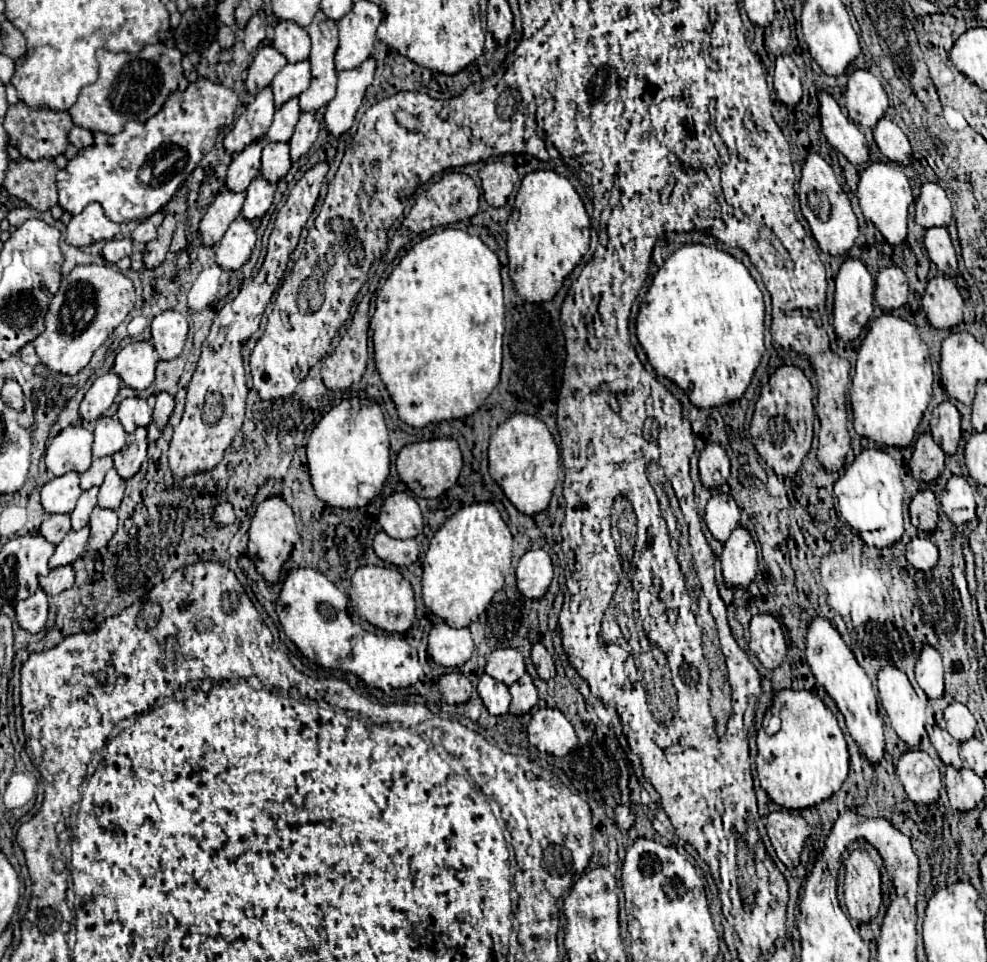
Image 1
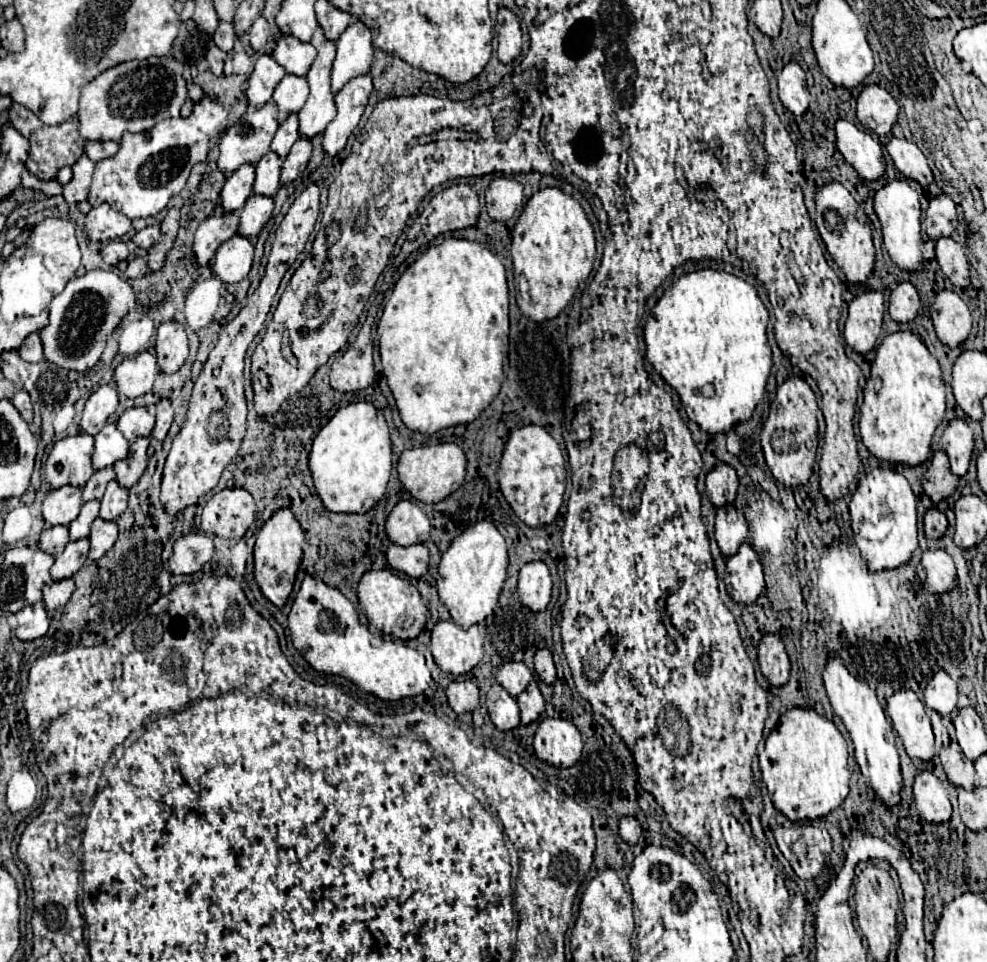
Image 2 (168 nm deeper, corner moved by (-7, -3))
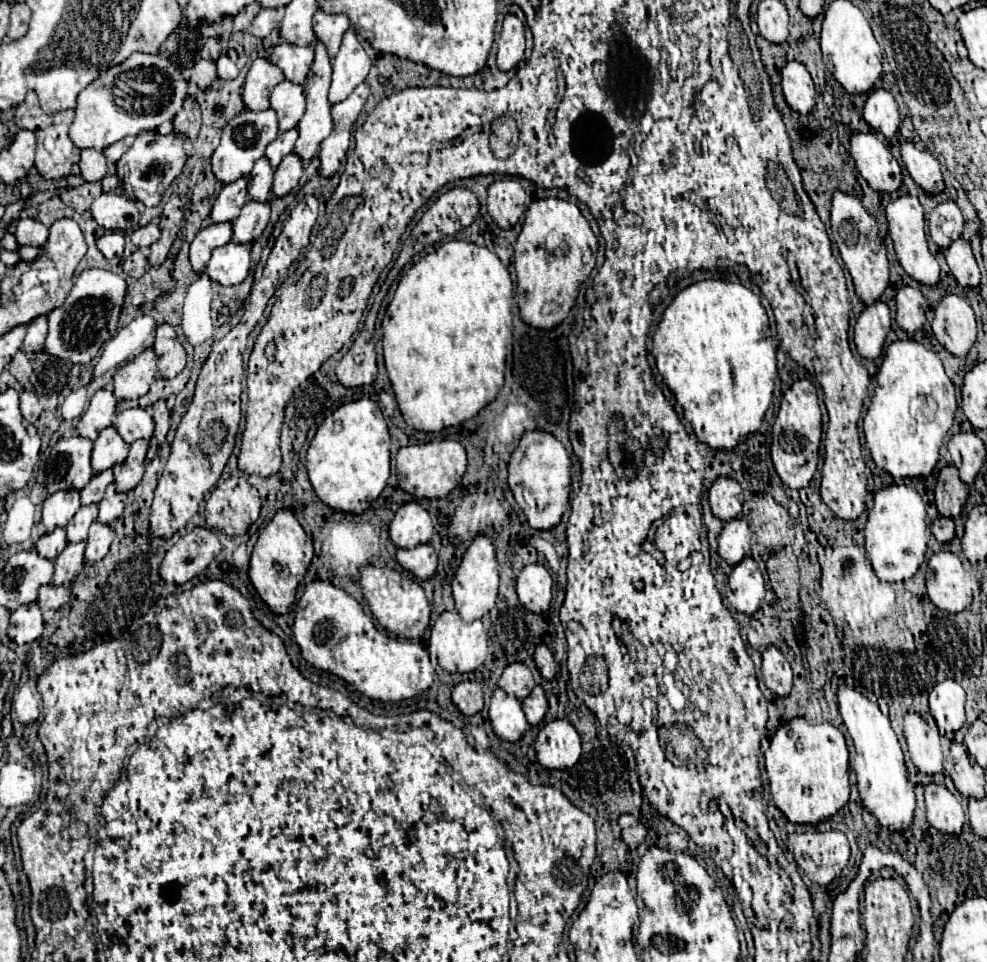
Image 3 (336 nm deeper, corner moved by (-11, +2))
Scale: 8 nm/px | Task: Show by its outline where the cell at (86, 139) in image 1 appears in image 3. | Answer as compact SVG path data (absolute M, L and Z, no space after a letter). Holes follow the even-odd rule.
M126 137L126 139L120 139L120 141L116 141L116 143L112 143L110 147L106 147L104 149L104 155L112 161L112 163L116 163L126 151L128 151L128 147L132 145L132 141L134 141L134 137Z

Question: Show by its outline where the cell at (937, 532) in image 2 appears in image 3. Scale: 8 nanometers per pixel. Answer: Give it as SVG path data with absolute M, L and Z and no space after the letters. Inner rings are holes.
M938 517L932 527L932 535L938 539L938 543L948 543L954 537L954 521L948 517Z

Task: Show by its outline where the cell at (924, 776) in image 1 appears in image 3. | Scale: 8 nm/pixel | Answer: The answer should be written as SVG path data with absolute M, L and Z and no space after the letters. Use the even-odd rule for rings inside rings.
M930 783L924 791L928 823L942 833L960 833L964 825L964 811L960 801L948 791L946 785Z

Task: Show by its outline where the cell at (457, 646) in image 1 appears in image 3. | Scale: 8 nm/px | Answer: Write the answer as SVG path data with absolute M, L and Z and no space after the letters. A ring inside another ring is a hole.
M444 611L438 621L432 627L432 639L430 639L430 649L436 651L438 663L444 671L448 673L468 673L479 668L488 656L487 632L482 627L482 621L474 623L464 623L462 617L456 611Z

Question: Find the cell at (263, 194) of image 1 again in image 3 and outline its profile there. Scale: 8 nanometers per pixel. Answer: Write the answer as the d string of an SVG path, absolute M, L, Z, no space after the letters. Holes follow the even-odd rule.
M250 199L242 207L238 219L232 221L234 241L236 243L252 243L254 239L258 239L262 235L264 227L268 225L268 219L270 219L270 205Z

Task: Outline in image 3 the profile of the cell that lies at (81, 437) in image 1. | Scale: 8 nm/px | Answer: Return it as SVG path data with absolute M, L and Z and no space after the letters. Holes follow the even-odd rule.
M80 435L62 437L50 451L46 461L44 487L48 493L62 489L82 489L92 479L90 453L92 441Z

